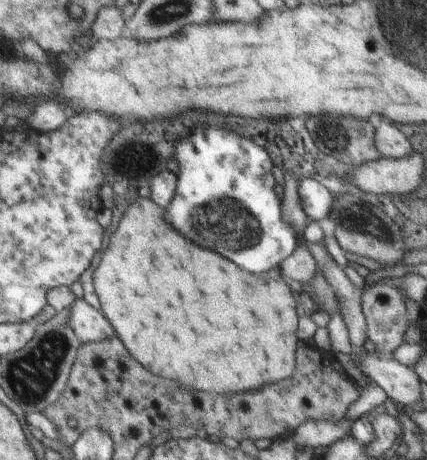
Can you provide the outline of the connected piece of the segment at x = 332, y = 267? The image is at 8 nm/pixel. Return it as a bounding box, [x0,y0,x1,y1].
[307,243,368,353]

